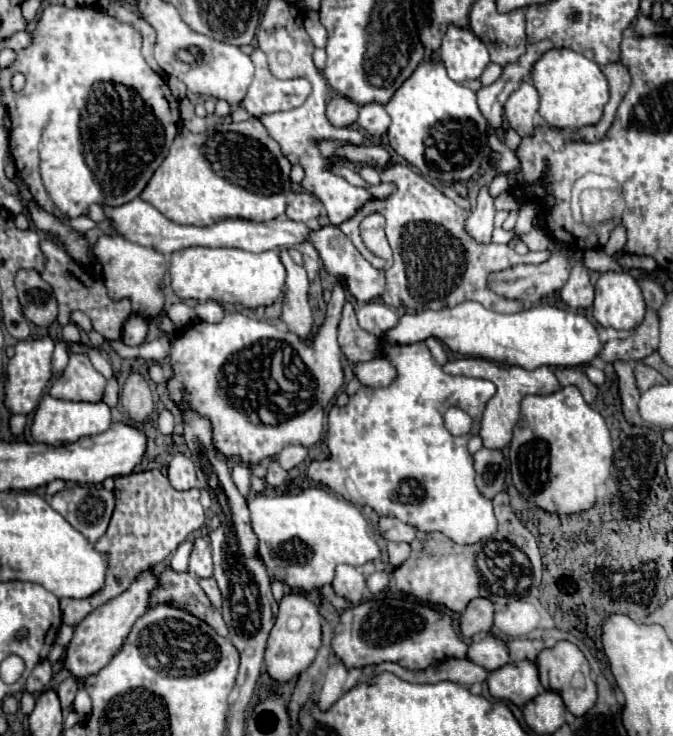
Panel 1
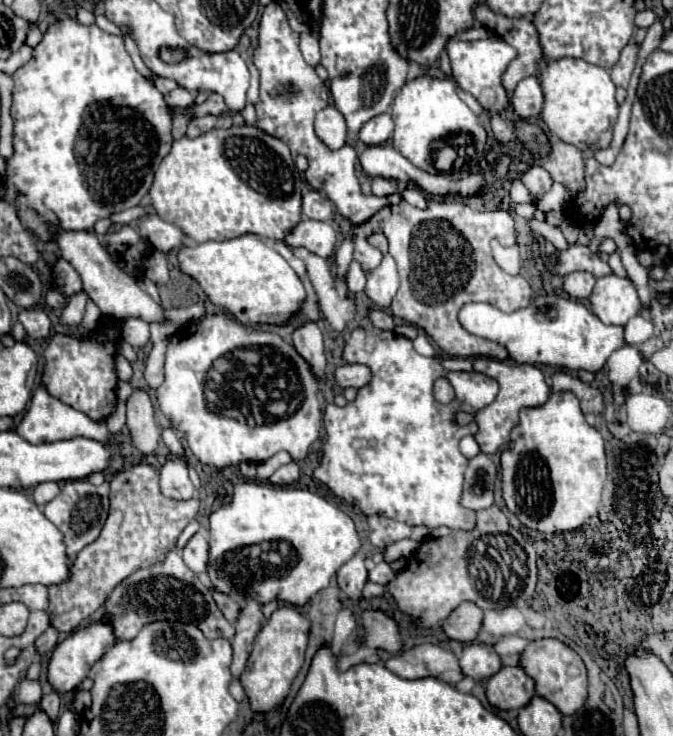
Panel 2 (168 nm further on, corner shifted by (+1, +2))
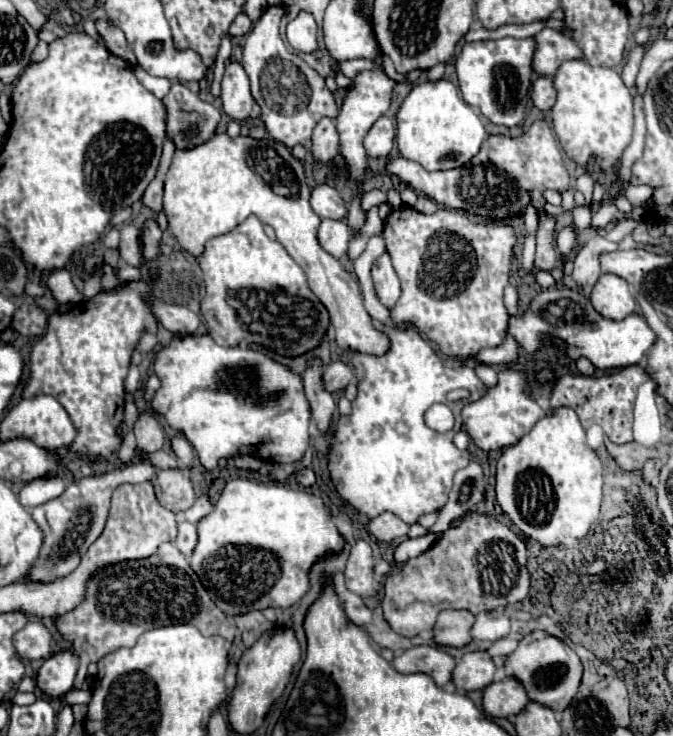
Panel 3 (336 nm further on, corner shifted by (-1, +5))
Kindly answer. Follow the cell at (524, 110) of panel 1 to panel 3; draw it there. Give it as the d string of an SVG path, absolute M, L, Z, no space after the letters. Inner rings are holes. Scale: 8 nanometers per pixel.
M539 76L533 80L531 84L531 102L535 108L539 110L551 110L551 106L555 104L555 88L553 88L553 82L551 78L545 78L545 76Z

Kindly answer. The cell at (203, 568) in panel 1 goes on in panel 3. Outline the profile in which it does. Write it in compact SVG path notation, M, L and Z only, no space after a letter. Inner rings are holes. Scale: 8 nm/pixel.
M179 520L179 534L173 544L185 554L185 558L191 558L195 546L197 546L197 526L191 522Z

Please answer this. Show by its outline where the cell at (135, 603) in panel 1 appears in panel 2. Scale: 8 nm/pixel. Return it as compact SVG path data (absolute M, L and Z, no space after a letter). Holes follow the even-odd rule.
M97 621L97 623L91 623L87 629L77 631L73 635L69 635L65 641L61 641L57 645L57 649L53 651L49 667L47 667L47 681L51 683L51 687L57 693L73 691L87 677L91 665L103 657L103 653L113 643L113 639L115 639L113 637L113 627L105 621Z

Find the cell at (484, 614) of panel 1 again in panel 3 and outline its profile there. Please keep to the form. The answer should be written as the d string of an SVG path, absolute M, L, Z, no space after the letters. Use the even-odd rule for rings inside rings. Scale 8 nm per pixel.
M443 610L433 628L435 642L439 646L467 646L471 638L471 628L475 624L475 616L469 610Z

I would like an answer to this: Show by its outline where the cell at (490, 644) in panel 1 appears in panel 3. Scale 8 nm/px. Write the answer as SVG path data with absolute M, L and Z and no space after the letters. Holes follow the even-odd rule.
M479 650L463 656L463 660L453 670L453 682L457 688L463 688L465 692L483 690L489 682L493 682L493 674L495 664L491 656L485 650Z

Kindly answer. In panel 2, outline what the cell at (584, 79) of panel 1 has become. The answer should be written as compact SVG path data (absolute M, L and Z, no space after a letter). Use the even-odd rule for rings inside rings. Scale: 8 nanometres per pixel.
M557 59L543 69L541 87L545 93L541 117L553 135L557 135L563 143L575 145L579 151L609 147L613 139L613 125L619 115L615 83L611 81L609 71L583 59Z

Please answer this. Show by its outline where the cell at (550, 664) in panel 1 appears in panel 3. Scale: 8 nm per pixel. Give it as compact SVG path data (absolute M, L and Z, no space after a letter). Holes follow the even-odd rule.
M537 630L527 634L519 642L519 648L505 662L505 672L507 676L515 676L525 686L533 702L541 702L543 706L549 706L555 712L563 712L579 690L583 664L579 656L563 640Z

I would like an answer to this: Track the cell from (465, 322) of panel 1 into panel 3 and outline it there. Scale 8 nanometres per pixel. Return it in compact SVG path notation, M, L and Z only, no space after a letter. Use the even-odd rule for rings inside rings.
M547 288L539 292L521 316L511 316L509 336L513 336L517 344L531 354L541 350L547 338L559 338L565 342L565 354L569 358L573 360L587 358L599 370L639 364L643 354L655 342L655 332L647 326L643 316L631 314L619 322L603 318L591 306L589 298L585 298L581 292L571 288L565 288L565 290ZM555 322L561 322L561 324L555 324Z

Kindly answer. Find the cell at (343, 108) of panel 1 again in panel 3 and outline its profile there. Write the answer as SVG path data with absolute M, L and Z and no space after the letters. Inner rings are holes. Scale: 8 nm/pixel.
M321 118L313 128L313 158L319 162L331 162L339 154L339 132L333 118Z

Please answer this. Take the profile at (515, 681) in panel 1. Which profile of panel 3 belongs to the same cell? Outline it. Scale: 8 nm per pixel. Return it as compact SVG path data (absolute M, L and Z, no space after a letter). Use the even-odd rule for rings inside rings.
M507 676L499 682L491 682L483 692L483 708L493 718L509 718L519 714L529 702L525 686L513 676Z

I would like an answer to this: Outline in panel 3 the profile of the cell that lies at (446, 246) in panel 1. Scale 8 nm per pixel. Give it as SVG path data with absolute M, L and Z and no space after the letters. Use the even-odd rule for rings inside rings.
M403 206L391 210L383 224L381 236L403 288L401 298L391 310L391 316L397 324L409 322L417 326L417 330L435 342L445 356L453 358L475 358L479 350L503 344L509 320L509 312L503 302L503 290L509 284L511 256L517 242L515 228L511 224L477 222L473 214L455 208L439 208L435 214L427 216L411 206Z

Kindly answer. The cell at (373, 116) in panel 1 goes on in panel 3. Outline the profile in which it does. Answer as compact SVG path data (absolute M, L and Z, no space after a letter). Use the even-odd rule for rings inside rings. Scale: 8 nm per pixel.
M381 116L365 136L365 150L371 158L387 156L395 140L395 122L389 116Z

